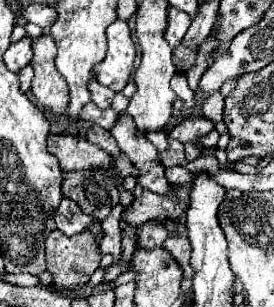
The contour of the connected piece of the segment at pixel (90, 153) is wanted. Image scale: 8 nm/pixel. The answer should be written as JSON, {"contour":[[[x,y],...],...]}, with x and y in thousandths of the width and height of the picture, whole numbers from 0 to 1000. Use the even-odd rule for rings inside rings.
{"contour":[[[186,440],[172,459],[179,492],[215,518],[223,550],[245,557],[332,557],[332,550],[412,550],[412,511],[325,466],[310,446],[266,440]]]}

